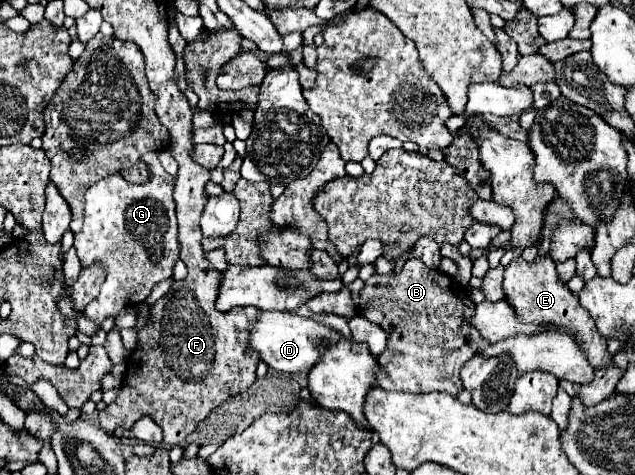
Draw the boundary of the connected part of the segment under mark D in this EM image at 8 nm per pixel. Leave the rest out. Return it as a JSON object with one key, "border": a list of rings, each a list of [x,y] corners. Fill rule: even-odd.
{"border":[[[267,311],[261,313],[259,321],[251,329],[251,347],[259,351],[261,359],[277,369],[279,373],[297,373],[297,371],[309,371],[313,369],[323,353],[327,351],[327,345],[339,341],[341,333],[321,321],[313,321],[307,317],[299,317],[297,313],[279,313],[279,311]]]}

